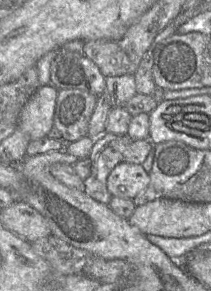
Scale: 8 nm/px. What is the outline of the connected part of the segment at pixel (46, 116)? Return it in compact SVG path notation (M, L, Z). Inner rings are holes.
M52 85L40 86L23 106L17 129L31 141L47 136L53 127L57 94L58 89Z

